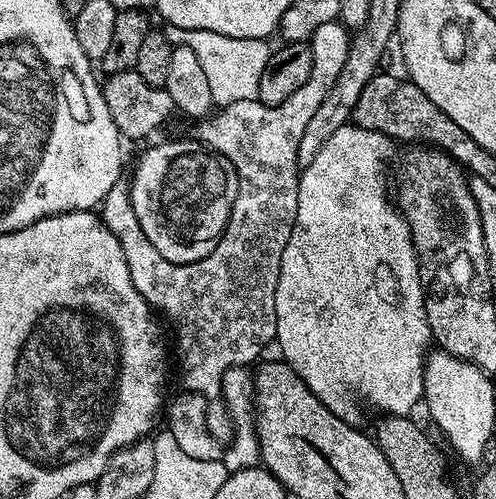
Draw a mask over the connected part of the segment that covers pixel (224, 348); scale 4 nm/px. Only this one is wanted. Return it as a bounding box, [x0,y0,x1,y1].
[98,21,351,397]

